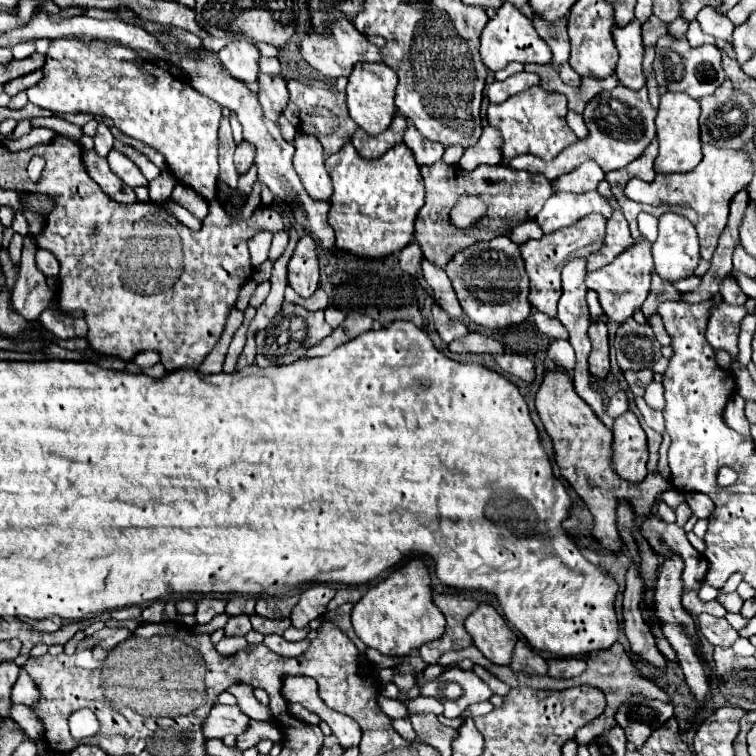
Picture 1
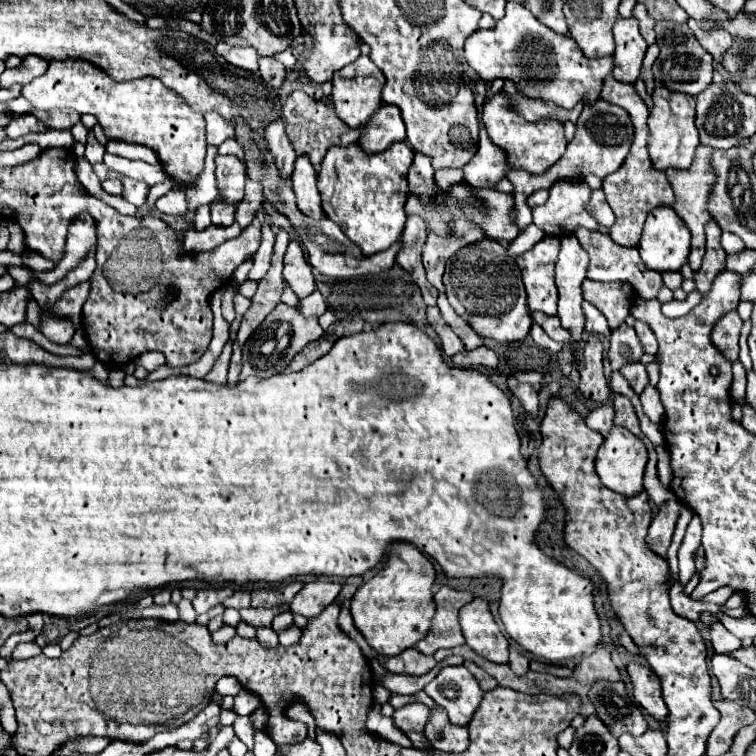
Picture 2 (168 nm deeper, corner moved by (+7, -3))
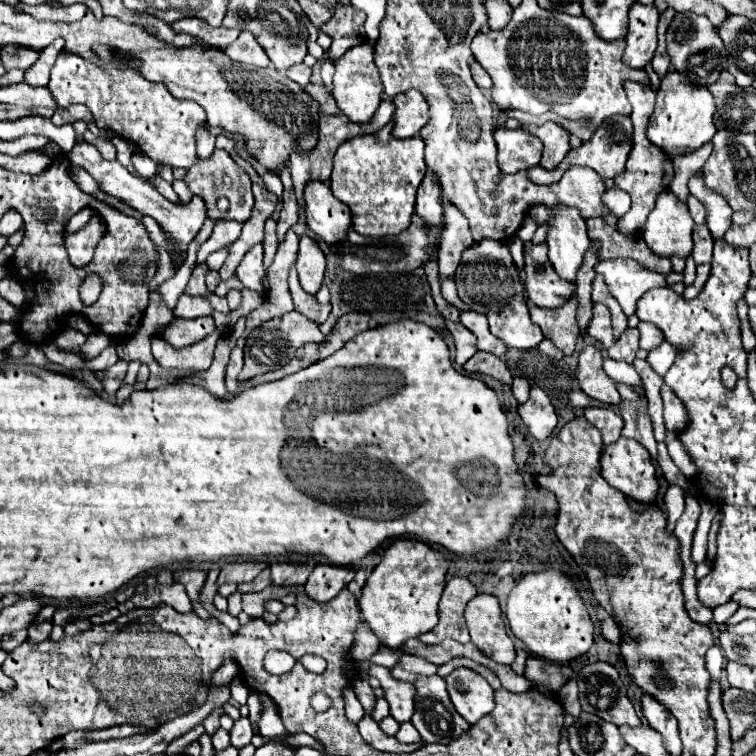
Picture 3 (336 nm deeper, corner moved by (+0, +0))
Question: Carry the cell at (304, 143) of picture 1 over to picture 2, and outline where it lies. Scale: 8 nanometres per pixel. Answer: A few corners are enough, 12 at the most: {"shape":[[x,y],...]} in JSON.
{"shape":[[297,157],[293,179],[297,207],[307,217],[323,217],[317,171],[309,157]]}

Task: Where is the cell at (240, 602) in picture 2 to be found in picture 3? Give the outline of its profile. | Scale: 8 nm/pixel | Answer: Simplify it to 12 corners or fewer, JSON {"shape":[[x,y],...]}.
{"shape":[[268,568],[256,580],[238,584],[238,592],[262,592],[272,584]]}

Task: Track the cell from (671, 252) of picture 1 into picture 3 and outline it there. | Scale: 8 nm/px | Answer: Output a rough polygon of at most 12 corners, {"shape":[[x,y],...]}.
{"shape":[[660,192],[642,236],[658,256],[692,252],[694,220]]}

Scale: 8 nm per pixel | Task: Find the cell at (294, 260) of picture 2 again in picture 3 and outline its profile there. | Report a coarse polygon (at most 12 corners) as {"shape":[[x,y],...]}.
{"shape":[[300,236],[298,278],[308,294],[322,286],[326,256],[318,242]]}

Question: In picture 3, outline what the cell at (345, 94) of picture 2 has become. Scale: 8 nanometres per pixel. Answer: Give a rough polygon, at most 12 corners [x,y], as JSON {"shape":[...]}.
{"shape":[[370,42],[334,62],[334,100],[352,122],[382,102]]}

